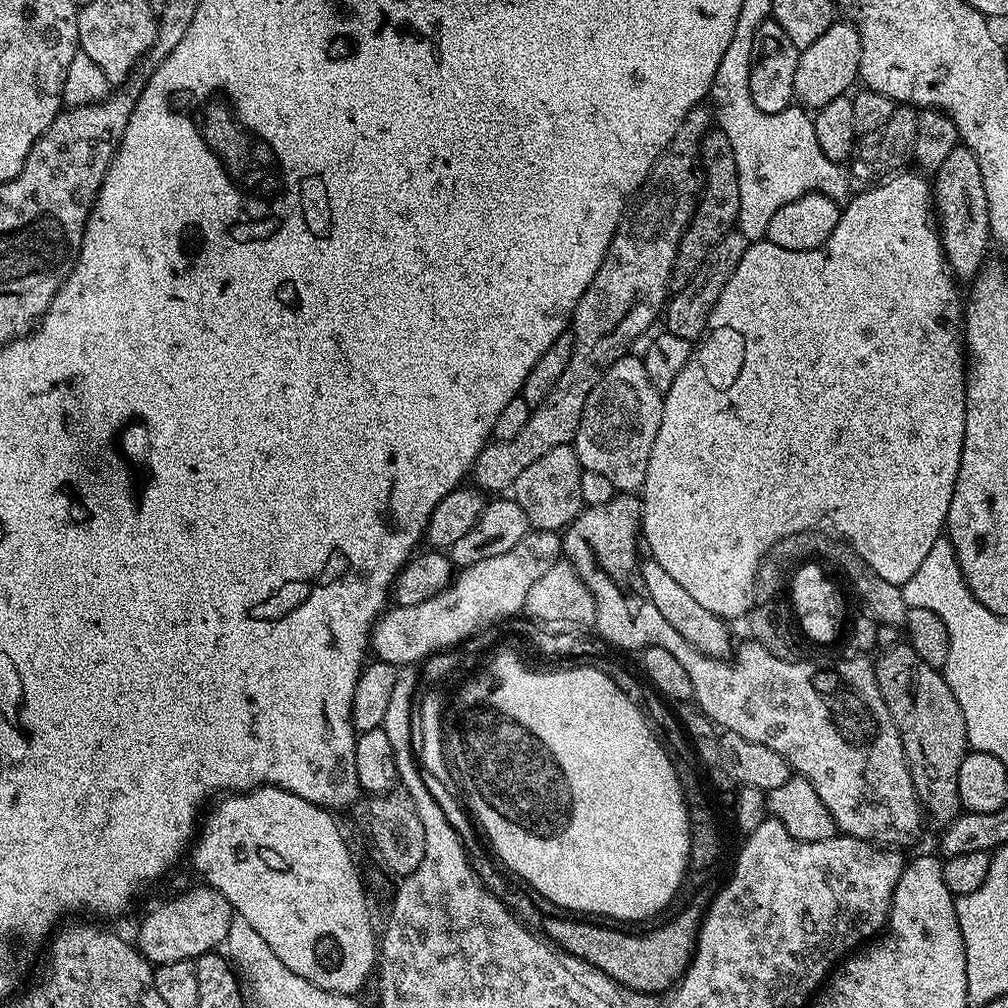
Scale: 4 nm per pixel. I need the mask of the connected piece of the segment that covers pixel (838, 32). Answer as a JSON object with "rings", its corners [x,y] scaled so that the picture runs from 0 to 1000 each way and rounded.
{"rings":[[[826,22],[815,38],[794,49],[792,69],[788,69],[788,96],[799,108],[812,109],[819,105],[819,101],[827,101],[827,97],[838,94],[840,87],[850,82],[855,42],[848,24],[836,23]]]}

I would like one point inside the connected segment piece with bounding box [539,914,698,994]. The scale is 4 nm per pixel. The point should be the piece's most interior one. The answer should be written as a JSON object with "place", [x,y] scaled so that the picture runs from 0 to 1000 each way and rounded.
{"place":[643,955]}

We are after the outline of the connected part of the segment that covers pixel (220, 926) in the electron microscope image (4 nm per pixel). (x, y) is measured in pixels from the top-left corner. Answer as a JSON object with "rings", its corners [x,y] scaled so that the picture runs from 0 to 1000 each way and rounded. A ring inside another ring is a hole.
{"rings":[[[197,880],[165,894],[140,915],[139,926],[133,933],[148,956],[158,958],[182,952],[192,954],[200,946],[217,941],[225,934],[232,908],[228,895],[224,895],[216,883]]]}

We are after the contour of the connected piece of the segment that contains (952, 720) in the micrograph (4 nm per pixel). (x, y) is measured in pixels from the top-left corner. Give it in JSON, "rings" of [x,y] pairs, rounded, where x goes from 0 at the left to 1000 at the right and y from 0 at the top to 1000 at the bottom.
{"rings":[[[890,637],[886,643],[878,643],[872,650],[867,655],[869,676],[883,704],[883,712],[887,712],[887,720],[891,720],[909,791],[913,793],[913,801],[920,813],[936,819],[954,805],[950,764],[961,745],[954,700],[950,700],[950,692],[946,692],[934,664],[924,663],[915,657],[904,639]]]}

